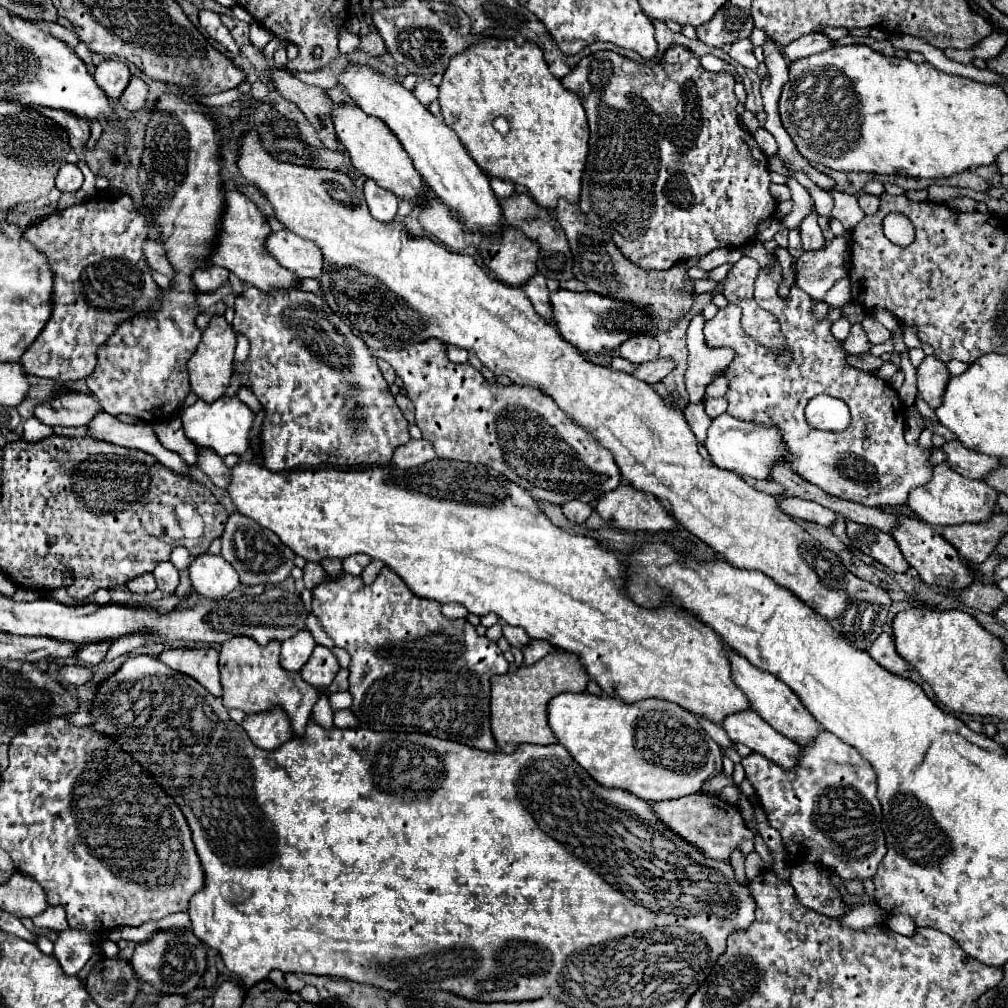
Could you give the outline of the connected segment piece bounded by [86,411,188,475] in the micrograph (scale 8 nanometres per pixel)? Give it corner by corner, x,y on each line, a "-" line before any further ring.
98,411
98,415
94,415
94,419
86,427
88,427
86,437
94,437
98,441
108,441
108,443
128,447
128,449
140,449
144,453
154,455
168,469
188,475
188,465
180,459
180,455
164,449
160,441
156,439
152,427
144,421
136,425
126,425
126,423
120,423
116,417
104,411

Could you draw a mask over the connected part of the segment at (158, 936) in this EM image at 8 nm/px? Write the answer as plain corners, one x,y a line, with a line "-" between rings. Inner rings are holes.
158,931
148,941
136,945
132,967
136,975
150,983
156,991
164,995
188,995
206,971
206,945
188,931

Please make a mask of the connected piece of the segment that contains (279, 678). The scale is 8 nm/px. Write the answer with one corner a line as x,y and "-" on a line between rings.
234,637
222,643
220,647
220,677
222,677
222,703
226,709
242,709
244,713
262,713
272,707
280,707
292,725
292,733
302,737
306,723
310,721
312,707
318,701
318,691
302,681
300,673
282,671
280,663
280,643
270,641
266,647
260,647
254,639

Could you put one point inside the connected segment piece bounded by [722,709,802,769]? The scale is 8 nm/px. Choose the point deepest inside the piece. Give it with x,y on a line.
748,728

